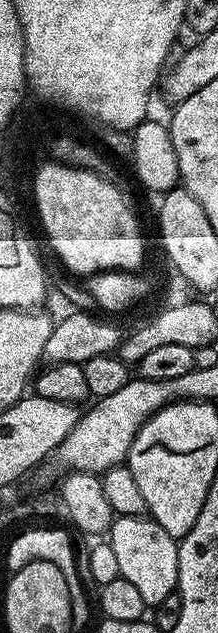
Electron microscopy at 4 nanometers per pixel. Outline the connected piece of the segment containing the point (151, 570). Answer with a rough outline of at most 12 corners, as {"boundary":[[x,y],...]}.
{"boundary":[[117,516],[107,543],[146,606],[177,592],[178,541]]}

